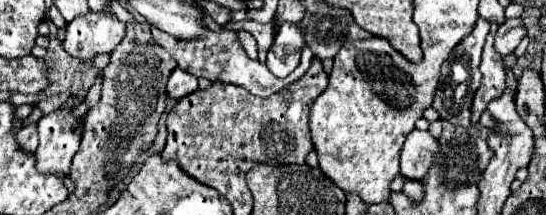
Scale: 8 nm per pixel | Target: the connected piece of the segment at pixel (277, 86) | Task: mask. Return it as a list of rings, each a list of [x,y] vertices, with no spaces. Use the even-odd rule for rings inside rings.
[[[152,28],[152,38],[156,40],[158,46],[162,46],[176,62],[178,62],[178,68],[182,68],[184,72],[188,74],[194,74],[196,78],[208,78],[210,82],[224,82],[224,84],[236,84],[236,86],[242,86],[246,88],[248,92],[252,92],[254,96],[260,96],[260,98],[268,98],[276,92],[280,92],[284,86],[300,80],[310,64],[312,64],[312,52],[308,52],[308,48],[304,46],[302,50],[302,60],[298,64],[298,68],[286,76],[286,78],[276,78],[268,68],[266,64],[260,64],[258,60],[250,60],[242,48],[242,44],[238,42],[234,30],[206,30],[204,32],[204,38],[198,38],[196,42],[188,42],[188,40],[178,40],[170,34],[164,34],[162,30],[158,28]]]

